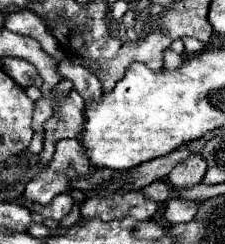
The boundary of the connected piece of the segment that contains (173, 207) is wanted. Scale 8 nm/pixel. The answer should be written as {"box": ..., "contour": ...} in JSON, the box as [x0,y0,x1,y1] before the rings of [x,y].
{"box":[165,197,197,225],"contour":[[[173,197],[169,199],[167,207],[165,207],[165,219],[169,225],[177,225],[177,223],[187,223],[195,217],[197,213],[197,203],[183,199],[183,197]]]}

